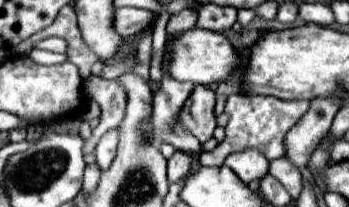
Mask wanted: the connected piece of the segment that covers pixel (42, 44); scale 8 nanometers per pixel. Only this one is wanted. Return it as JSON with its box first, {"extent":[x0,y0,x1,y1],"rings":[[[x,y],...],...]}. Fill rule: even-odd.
{"extent":[36,37,66,53],"rings":[[[46,37],[46,39],[38,41],[36,47],[46,49],[46,51],[54,51],[54,53],[66,53],[66,41],[60,37]]]}

